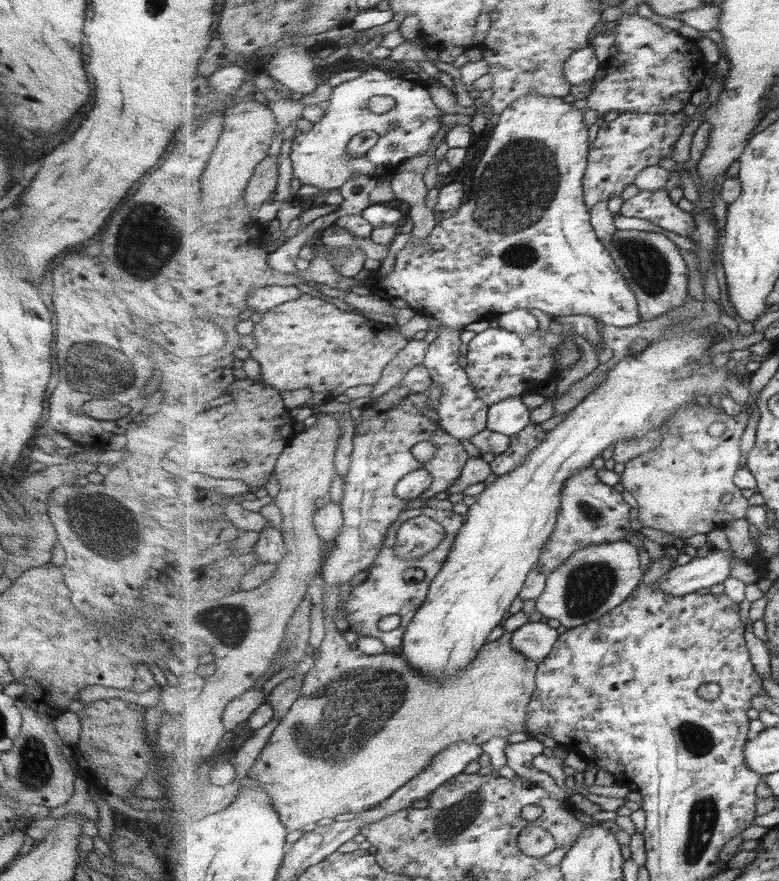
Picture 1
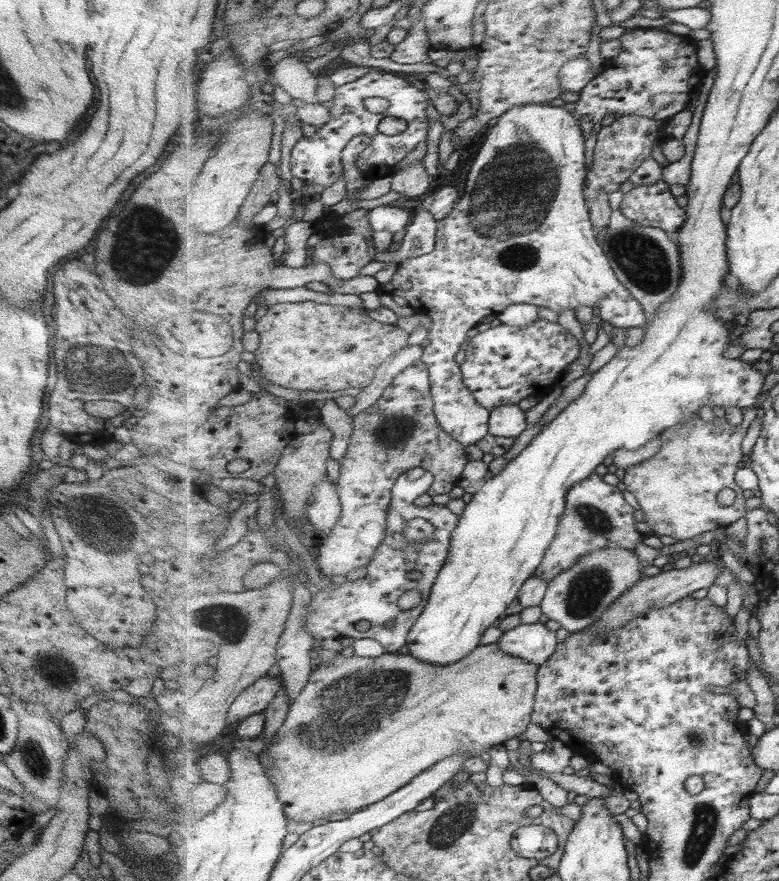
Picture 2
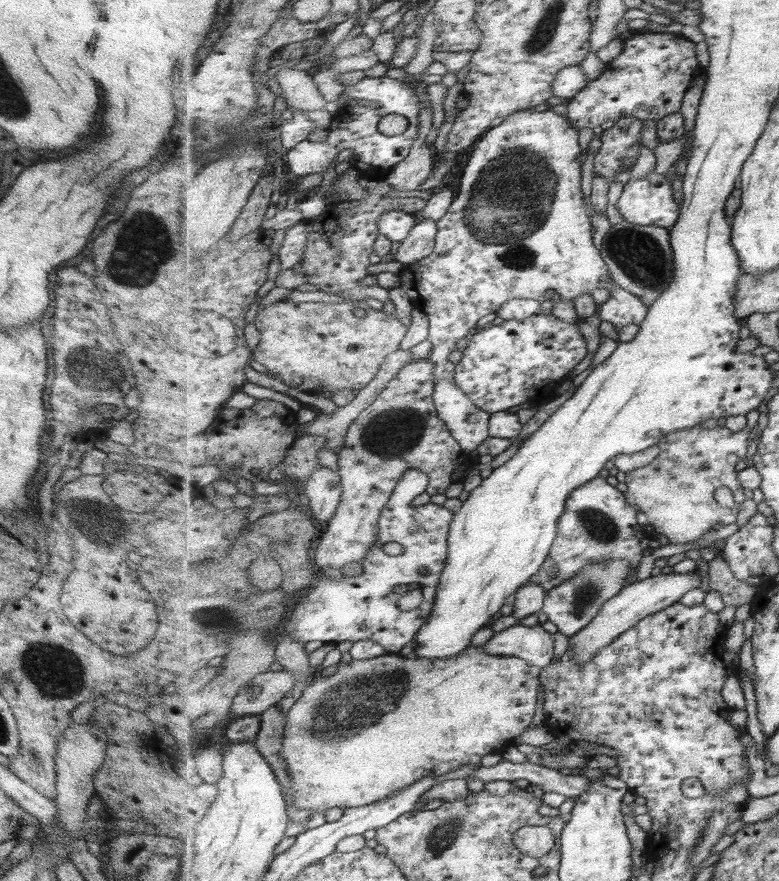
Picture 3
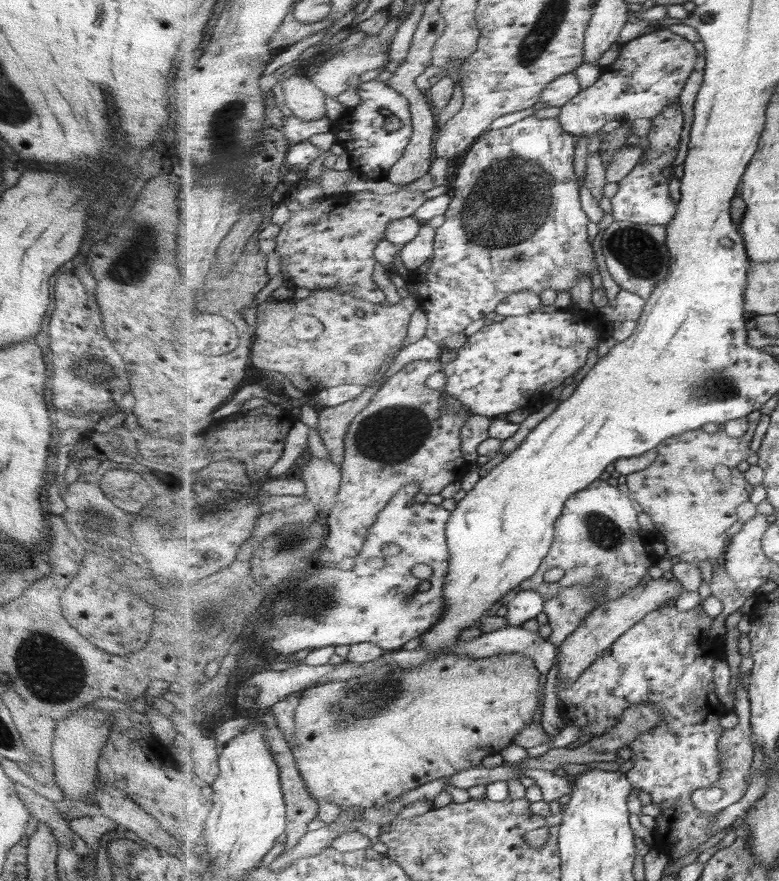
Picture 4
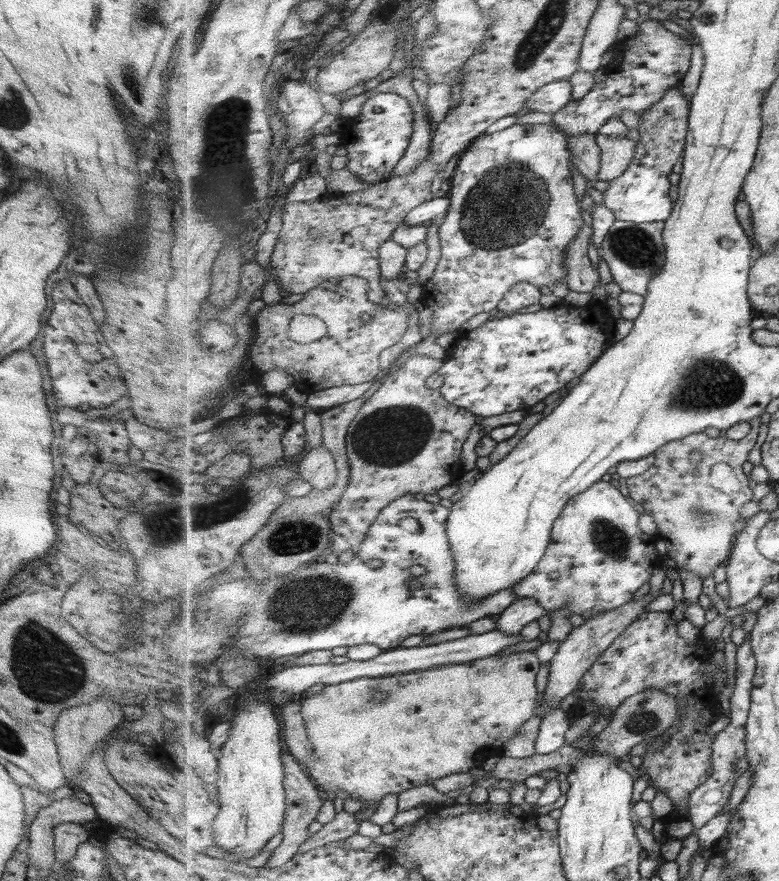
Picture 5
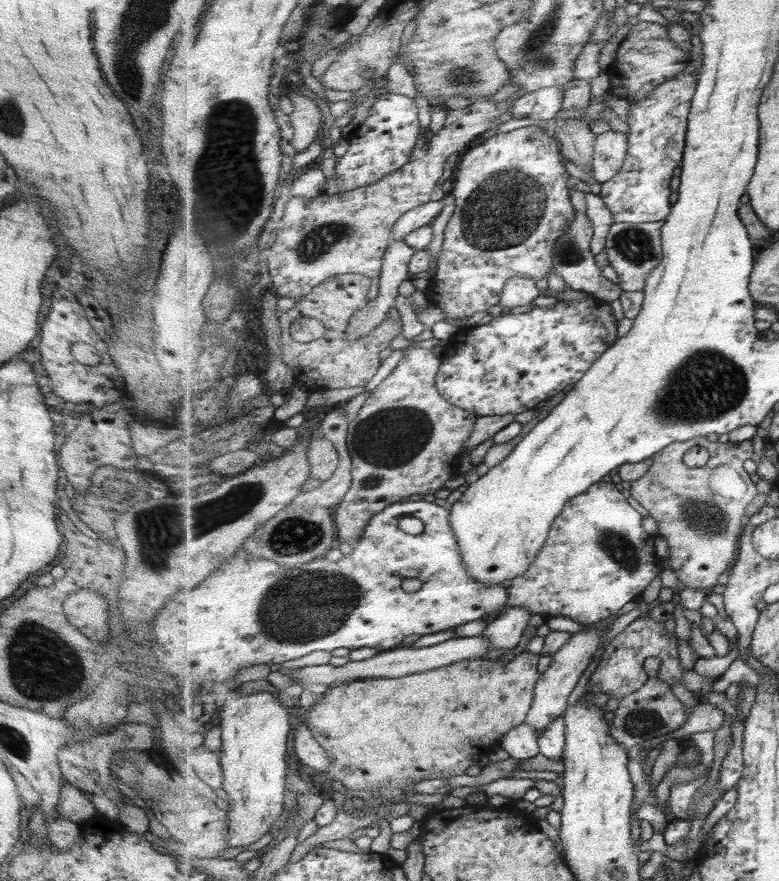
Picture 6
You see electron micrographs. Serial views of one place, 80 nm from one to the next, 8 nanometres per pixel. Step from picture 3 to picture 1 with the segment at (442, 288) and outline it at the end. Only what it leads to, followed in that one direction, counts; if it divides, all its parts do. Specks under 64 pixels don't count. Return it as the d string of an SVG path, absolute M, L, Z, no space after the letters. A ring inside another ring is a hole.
M529 93L523 95L519 100L511 103L505 111L499 116L498 122L492 132L492 136L488 141L486 148L478 166L481 170L475 172L473 184L471 185L469 200L459 209L459 213L451 218L447 218L437 223L437 226L428 236L428 243L409 243L396 254L393 271L388 275L380 277L378 272L373 271L370 279L370 292L387 299L389 296L394 298L402 298L409 306L417 309L421 316L438 318L442 322L442 330L431 337L429 350L424 360L424 365L430 369L430 374L441 389L441 398L439 398L439 409L436 410L439 416L439 424L443 430L447 431L458 440L468 442L475 436L488 429L488 411L489 406L479 397L477 391L470 380L470 376L466 368L459 364L459 350L461 350L461 342L459 336L465 330L465 326L479 322L479 320L489 321L495 316L499 317L507 312L513 312L518 308L538 308L550 316L571 316L575 314L586 314L593 318L598 318L605 325L619 326L625 328L627 326L635 326L642 320L640 313L640 304L638 296L631 288L630 282L623 276L623 272L615 262L614 256L608 251L604 241L599 240L598 233L595 232L592 224L590 209L586 205L584 196L583 181L588 169L590 143L589 128L585 124L584 109L575 108L573 103L567 103L563 97L540 95L539 93Z

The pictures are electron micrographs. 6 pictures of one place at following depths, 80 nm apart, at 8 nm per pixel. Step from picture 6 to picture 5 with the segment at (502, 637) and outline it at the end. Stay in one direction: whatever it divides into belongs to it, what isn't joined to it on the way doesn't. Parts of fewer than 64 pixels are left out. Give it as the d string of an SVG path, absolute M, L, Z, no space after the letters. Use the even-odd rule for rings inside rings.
M517 597L515 602L498 618L498 628L503 632L516 635L537 618L545 616L548 611L542 603L531 597Z

